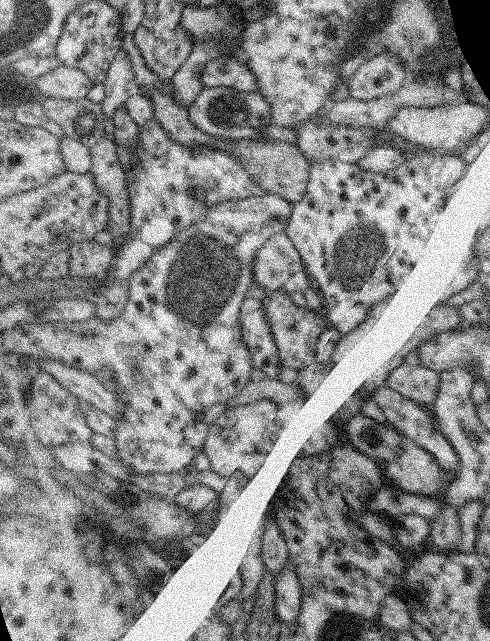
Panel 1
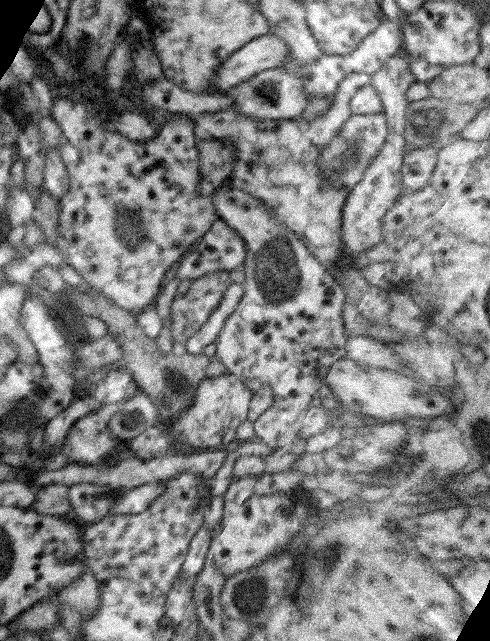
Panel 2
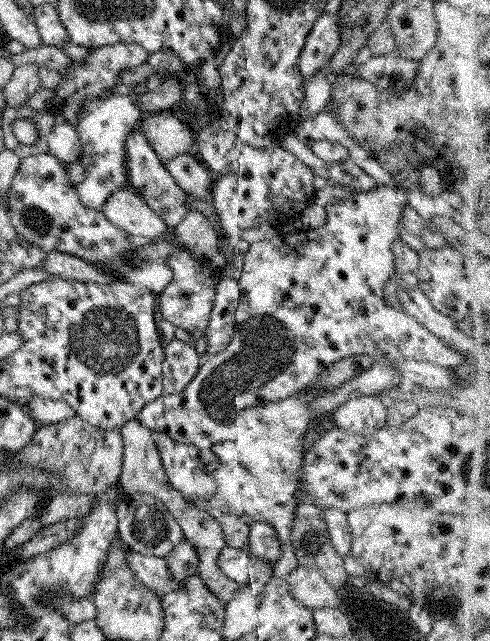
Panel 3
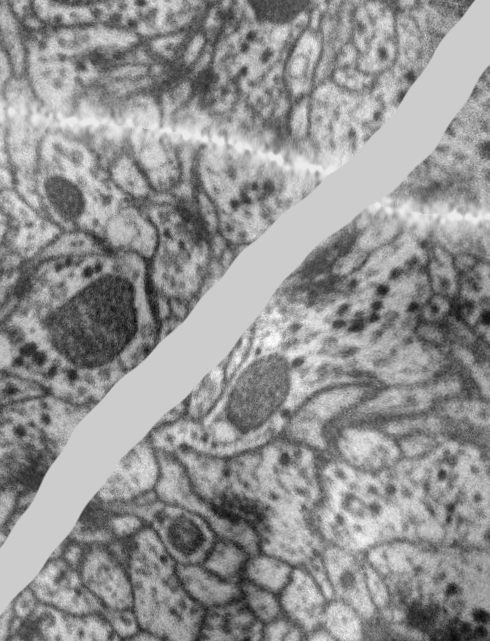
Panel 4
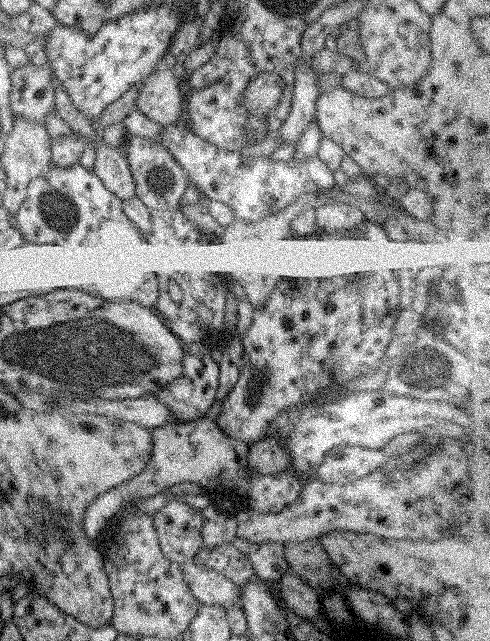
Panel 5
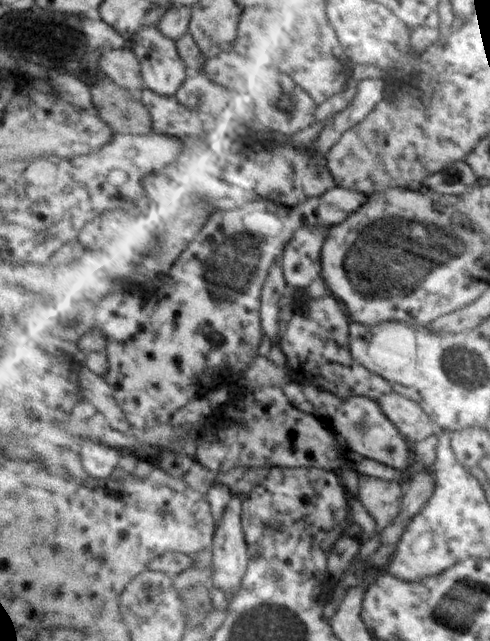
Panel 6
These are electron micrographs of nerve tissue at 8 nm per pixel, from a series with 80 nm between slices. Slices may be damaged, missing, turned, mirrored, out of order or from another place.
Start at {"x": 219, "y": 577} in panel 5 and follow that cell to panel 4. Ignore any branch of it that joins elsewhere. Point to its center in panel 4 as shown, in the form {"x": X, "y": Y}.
{"x": 203, "y": 586}

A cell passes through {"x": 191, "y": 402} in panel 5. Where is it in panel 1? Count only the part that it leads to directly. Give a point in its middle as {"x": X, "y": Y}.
{"x": 278, "y": 267}

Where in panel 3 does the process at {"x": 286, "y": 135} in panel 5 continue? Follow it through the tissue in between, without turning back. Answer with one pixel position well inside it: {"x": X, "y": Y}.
{"x": 324, "y": 39}

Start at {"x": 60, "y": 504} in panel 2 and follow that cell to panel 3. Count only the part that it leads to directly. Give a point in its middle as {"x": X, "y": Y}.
{"x": 171, "y": 91}

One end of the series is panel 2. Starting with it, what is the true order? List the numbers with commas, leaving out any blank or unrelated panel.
2, 1, 3, 4, 6, 5

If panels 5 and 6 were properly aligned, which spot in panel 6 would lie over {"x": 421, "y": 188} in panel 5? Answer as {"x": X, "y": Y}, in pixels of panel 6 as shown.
{"x": 101, "y": 474}

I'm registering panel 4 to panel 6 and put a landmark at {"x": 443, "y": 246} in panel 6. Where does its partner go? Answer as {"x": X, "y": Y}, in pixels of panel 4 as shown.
{"x": 49, "y": 324}

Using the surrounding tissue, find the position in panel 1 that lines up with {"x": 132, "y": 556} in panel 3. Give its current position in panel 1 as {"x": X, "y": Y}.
{"x": 230, "y": 79}

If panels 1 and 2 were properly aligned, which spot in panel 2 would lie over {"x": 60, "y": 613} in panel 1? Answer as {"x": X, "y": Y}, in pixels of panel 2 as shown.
{"x": 345, "y": 633}

